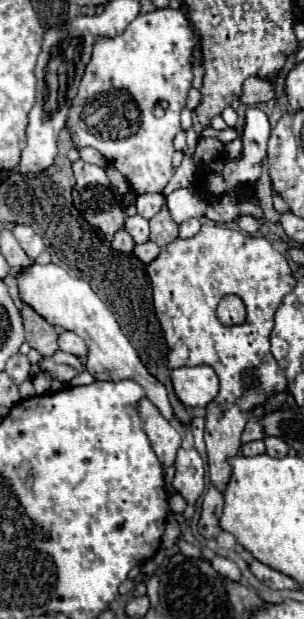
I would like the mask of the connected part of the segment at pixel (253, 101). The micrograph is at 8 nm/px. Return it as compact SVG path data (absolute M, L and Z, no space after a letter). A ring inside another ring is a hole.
M249 77L249 79L243 83L241 103L253 107L253 105L257 105L257 103L263 103L263 101L273 99L273 85L275 85L273 81Z

